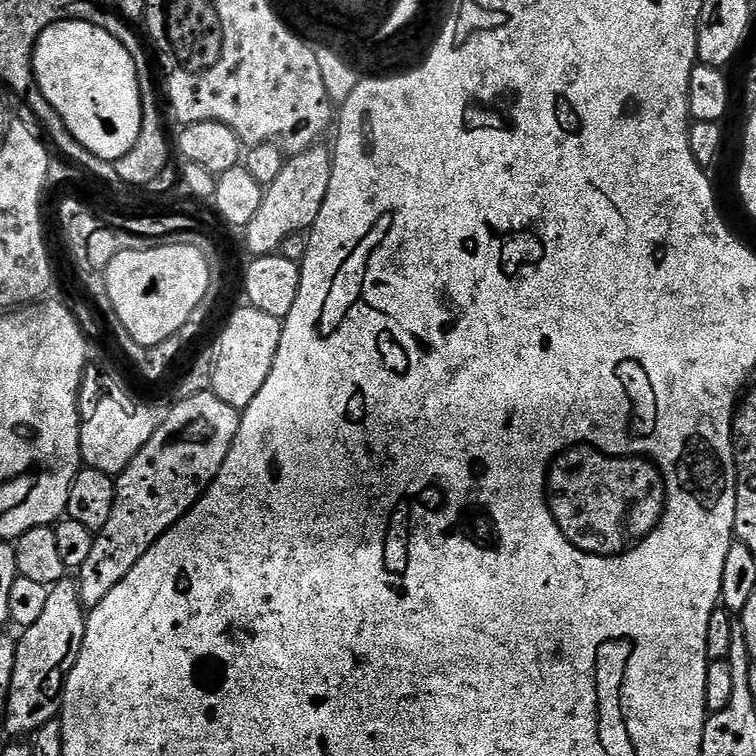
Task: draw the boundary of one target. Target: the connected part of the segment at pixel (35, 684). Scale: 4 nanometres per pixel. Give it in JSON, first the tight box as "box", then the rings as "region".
{"box":[4,578,86,738],"region":[[[71,578],[60,580],[51,585],[46,598],[46,607],[42,610],[38,622],[34,626],[23,629],[24,636],[15,641],[16,657],[14,658],[13,678],[6,695],[8,709],[4,712],[4,728],[12,738],[28,738],[36,733],[46,722],[57,719],[62,707],[64,684],[68,681],[74,662],[78,662],[78,654],[82,650],[82,642],[86,634],[86,605],[80,601],[80,589],[77,581]]]}

